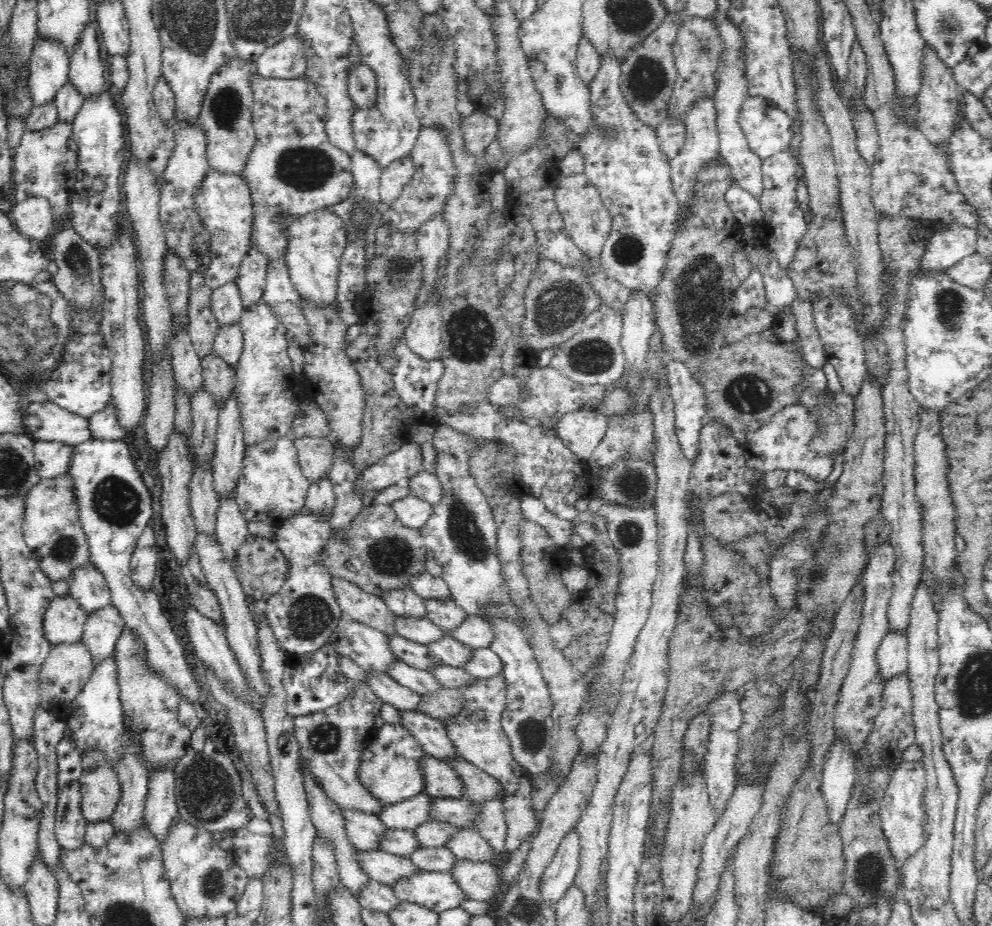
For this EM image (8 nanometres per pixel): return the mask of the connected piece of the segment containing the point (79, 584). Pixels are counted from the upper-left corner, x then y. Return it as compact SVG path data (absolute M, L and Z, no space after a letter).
M91 562L76 568L66 581L69 584L69 596L75 598L88 614L111 604L111 590L105 576Z

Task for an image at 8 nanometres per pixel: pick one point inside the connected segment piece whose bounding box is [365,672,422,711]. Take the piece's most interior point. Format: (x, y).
(386, 688)

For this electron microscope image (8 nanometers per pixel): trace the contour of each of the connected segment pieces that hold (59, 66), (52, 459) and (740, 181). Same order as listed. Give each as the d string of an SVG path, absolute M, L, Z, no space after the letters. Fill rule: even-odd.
M37 38L29 60L29 95L33 106L53 102L68 80L70 59L57 38Z
M35 441L35 462L42 478L67 474L73 447L61 442Z
M710 17L709 20L712 20L715 26L717 26L717 32L719 32L725 46L714 73L717 87L713 101L717 112L716 124L720 138L720 155L730 166L732 175L734 175L734 183L759 200L763 194L763 161L750 149L750 145L748 145L739 123L742 104L744 104L744 100L750 95L748 94L748 79L745 75L745 62L742 59L743 36L740 30L732 22L728 21L728 17L723 19Z

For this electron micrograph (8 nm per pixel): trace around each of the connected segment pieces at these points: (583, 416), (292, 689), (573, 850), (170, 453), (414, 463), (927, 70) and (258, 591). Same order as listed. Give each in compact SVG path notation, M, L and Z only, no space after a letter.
M582 409L562 415L557 435L576 456L587 460L606 435L608 420L598 410Z
M330 643L316 652L288 654L282 681L287 695L287 712L290 716L306 716L314 712L322 712L354 696L357 683L346 678L340 671L339 655L338 651L332 649Z
M574 828L564 836L557 853L542 873L539 891L546 903L555 906L575 882L580 851L580 837Z
M174 432L170 436L168 446L160 452L158 458L158 470L160 473L160 484L162 484L161 500L161 521L166 531L166 544L169 546L174 558L177 558L180 566L186 566L190 560L190 550L192 544L195 544L196 525L194 525L194 517L192 516L189 486L193 473L193 460L189 457L187 447L187 438Z
M416 442L405 443L398 450L368 466L354 481L355 493L362 490L381 490L398 482L406 482L422 469L422 451Z
M927 44L924 45L921 61L923 64L923 79L916 100L919 108L916 122L932 145L950 142L950 137L955 129L955 122L961 119L961 114L959 114L959 96L962 90L954 78L953 71L942 62L942 59L934 53L934 49Z
M250 533L246 536L244 544L237 550L233 569L247 596L263 603L282 588L288 576L288 561L282 554L282 549L278 547L276 539Z

